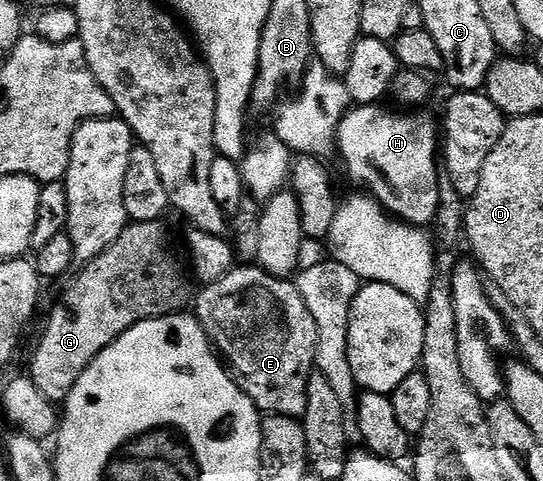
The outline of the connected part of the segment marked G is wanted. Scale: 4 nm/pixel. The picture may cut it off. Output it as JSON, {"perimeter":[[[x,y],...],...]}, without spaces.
{"perimeter":[[[158,220],[129,223],[128,227],[122,230],[118,242],[114,242],[105,252],[87,261],[81,267],[84,269],[71,277],[72,285],[61,294],[60,304],[53,306],[52,313],[40,332],[40,341],[32,352],[30,377],[46,399],[51,402],[67,400],[78,378],[82,378],[86,366],[90,366],[90,362],[94,362],[94,358],[98,358],[98,354],[102,354],[106,346],[113,344],[138,322],[153,320],[159,316],[174,316],[185,311],[188,280],[180,269],[179,258],[172,256],[172,236],[166,225],[167,223]]]}

